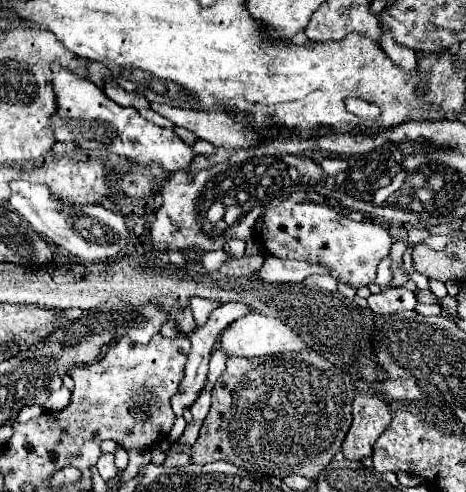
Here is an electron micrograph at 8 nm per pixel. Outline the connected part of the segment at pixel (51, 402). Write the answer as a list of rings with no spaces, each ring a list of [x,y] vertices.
[[[64,387],[64,389],[60,389],[60,391],[54,391],[54,393],[50,393],[44,409],[48,409],[48,411],[58,411],[58,409],[62,409],[62,407],[68,403],[68,399],[70,399],[70,389]]]

